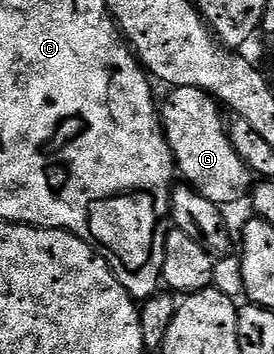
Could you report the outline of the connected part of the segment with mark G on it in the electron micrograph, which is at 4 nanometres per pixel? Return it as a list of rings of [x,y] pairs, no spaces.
[[[175,86],[160,106],[162,131],[174,153],[174,164],[194,190],[218,206],[229,208],[233,202],[249,195],[252,190],[250,169],[236,156],[232,140],[226,131],[223,111],[219,103],[200,88]]]

